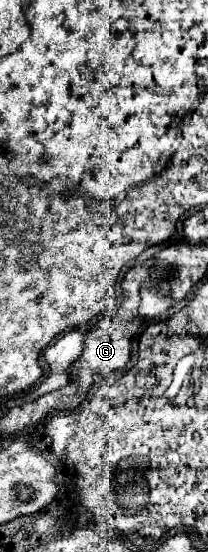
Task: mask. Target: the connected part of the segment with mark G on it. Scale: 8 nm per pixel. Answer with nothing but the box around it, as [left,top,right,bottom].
[72,259,154,377]

